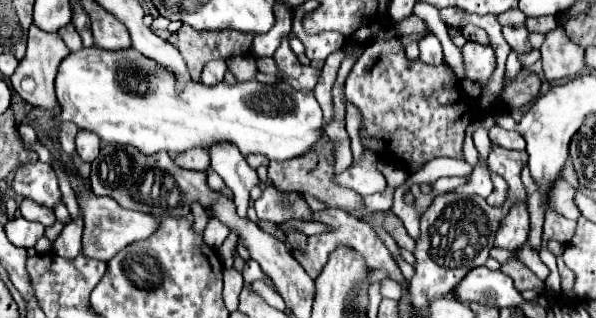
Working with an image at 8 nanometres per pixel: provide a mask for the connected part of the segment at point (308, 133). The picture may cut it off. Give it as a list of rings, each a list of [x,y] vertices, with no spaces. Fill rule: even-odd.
[[[97,48],[87,58],[65,58],[57,72],[55,90],[57,90],[57,100],[61,104],[61,120],[63,122],[73,122],[81,130],[91,130],[105,142],[135,146],[143,154],[155,154],[155,152],[163,150],[173,156],[173,154],[191,150],[195,146],[209,148],[213,142],[233,142],[239,146],[243,156],[265,154],[269,160],[289,160],[289,158],[305,154],[307,150],[311,150],[315,146],[315,142],[319,140],[319,128],[323,124],[321,106],[315,100],[313,92],[303,94],[301,90],[293,90],[291,86],[287,86],[283,82],[273,84],[273,86],[259,84],[255,80],[241,82],[235,86],[227,86],[225,82],[221,82],[213,88],[193,82],[185,92],[177,94],[175,78],[167,70],[159,68],[155,62],[147,60],[143,54],[139,54],[133,48],[119,50],[119,52],[109,52],[109,50]],[[131,72],[137,72],[139,78],[149,84],[149,88],[145,92],[129,90],[129,88],[121,86],[123,78],[127,80]]]

